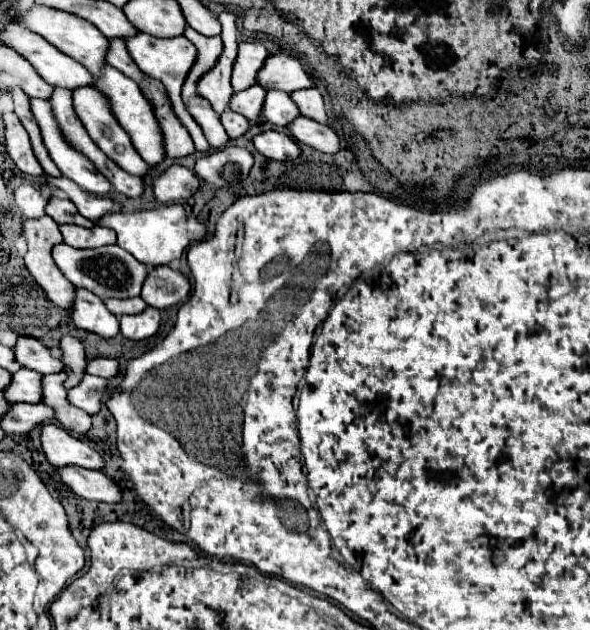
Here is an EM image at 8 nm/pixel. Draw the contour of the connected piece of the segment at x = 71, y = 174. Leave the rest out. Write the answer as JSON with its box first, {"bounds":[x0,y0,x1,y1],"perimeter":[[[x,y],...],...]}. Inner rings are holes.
{"bounds":[31,98,111,196],"perimeter":[[[33,98],[31,110],[35,114],[35,120],[39,122],[41,136],[49,150],[49,156],[53,158],[57,168],[63,172],[63,176],[67,176],[69,180],[73,180],[75,184],[79,184],[83,190],[91,194],[105,196],[111,190],[111,182],[107,182],[107,178],[93,166],[93,162],[83,152],[69,146],[69,142],[65,140],[57,124],[57,118],[51,110],[49,100]]]}

